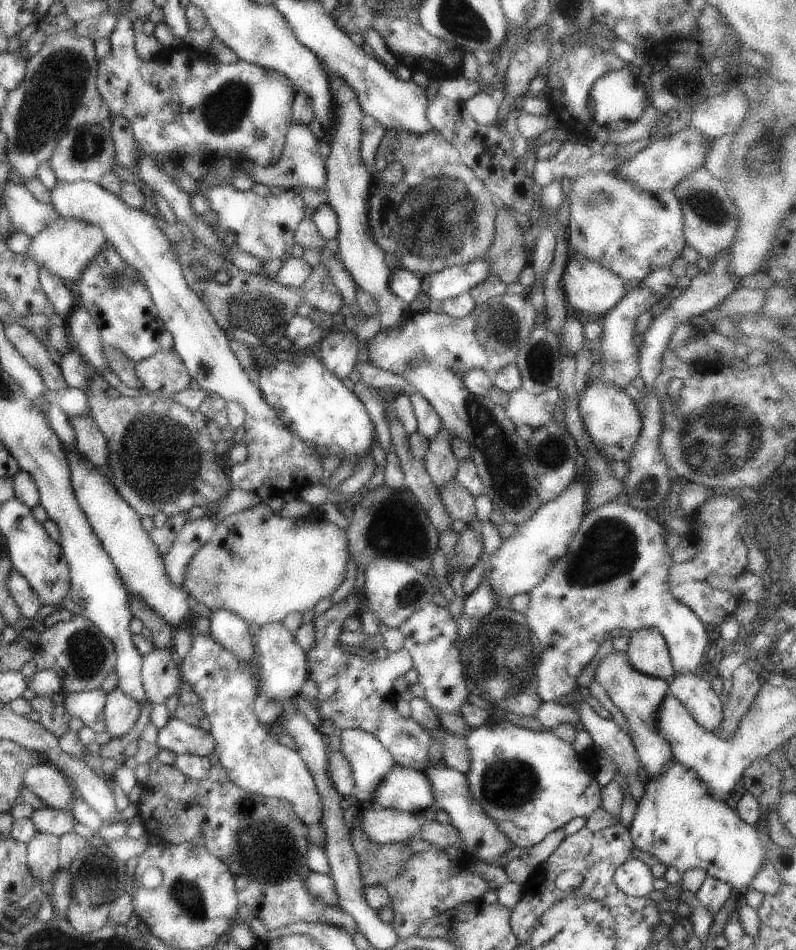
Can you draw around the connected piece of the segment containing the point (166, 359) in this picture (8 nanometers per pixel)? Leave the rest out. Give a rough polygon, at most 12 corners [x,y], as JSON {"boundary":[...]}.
{"boundary":[[173,349],[134,363],[144,389],[170,398],[192,380]]}

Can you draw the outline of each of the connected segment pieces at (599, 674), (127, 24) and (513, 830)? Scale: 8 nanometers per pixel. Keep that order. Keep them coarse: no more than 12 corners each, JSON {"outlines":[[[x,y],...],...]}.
{"outlines":[[[605,656],[594,678],[627,718],[648,778],[674,761],[655,728],[668,682]],[[117,17],[97,66],[111,118],[172,178],[188,155],[283,150],[282,73],[184,46],[162,62]],[[467,727],[473,797],[529,849],[601,806],[551,731]]]}

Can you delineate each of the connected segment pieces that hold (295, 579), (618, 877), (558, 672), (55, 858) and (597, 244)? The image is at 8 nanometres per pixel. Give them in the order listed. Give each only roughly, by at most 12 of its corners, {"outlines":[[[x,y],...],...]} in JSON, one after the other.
{"outlines":[[[267,500],[218,522],[181,587],[249,625],[330,597],[345,529]],[[640,859],[616,870],[614,882],[631,897],[652,892],[654,874]],[[586,512],[529,592],[543,701],[576,695],[612,630],[658,629],[700,673],[703,622],[670,592],[666,524]],[[37,832],[27,844],[30,872],[52,880],[59,837]],[[571,181],[570,253],[625,282],[684,250],[673,190]]]}

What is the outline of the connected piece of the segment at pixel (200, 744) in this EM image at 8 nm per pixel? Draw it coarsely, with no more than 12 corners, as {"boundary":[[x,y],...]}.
{"boundary":[[176,718],[155,743],[175,754],[207,757],[215,750],[208,731]]}

